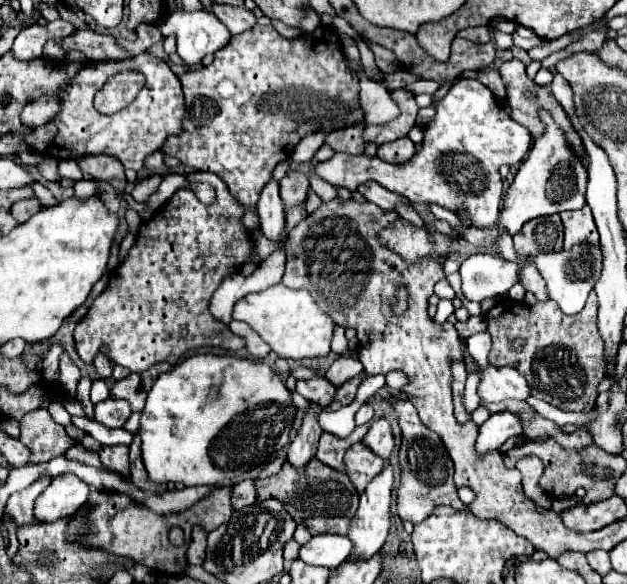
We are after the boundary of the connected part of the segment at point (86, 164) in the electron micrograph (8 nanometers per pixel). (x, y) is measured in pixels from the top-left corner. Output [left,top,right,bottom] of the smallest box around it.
[76,156,126,190]

